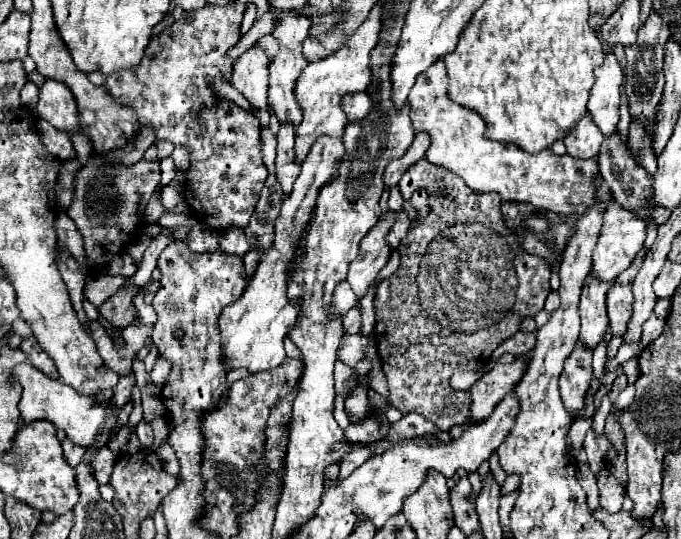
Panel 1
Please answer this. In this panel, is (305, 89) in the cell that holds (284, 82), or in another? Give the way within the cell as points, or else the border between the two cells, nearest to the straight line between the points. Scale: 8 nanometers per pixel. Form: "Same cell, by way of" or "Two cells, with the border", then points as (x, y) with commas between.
Two cells, with the border (295, 127), (302, 121), (302, 109), (296, 102), (294, 86), (297, 84), (302, 70), (309, 63)

